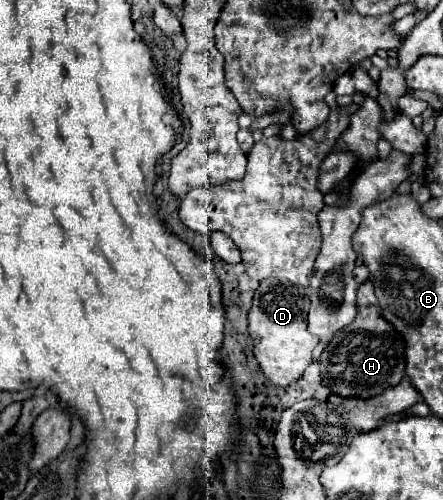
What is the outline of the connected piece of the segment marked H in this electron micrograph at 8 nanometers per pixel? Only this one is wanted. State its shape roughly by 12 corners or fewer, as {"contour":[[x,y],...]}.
{"contour":[[374,283],[320,357],[338,395],[402,381],[404,337],[380,315]]}

